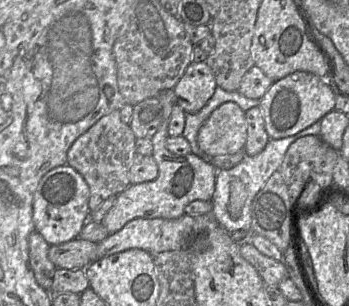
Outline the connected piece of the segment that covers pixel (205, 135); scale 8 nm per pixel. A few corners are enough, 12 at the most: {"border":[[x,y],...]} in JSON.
{"border":[[219,105],[201,125],[197,144],[214,157],[243,150],[245,112]]}

